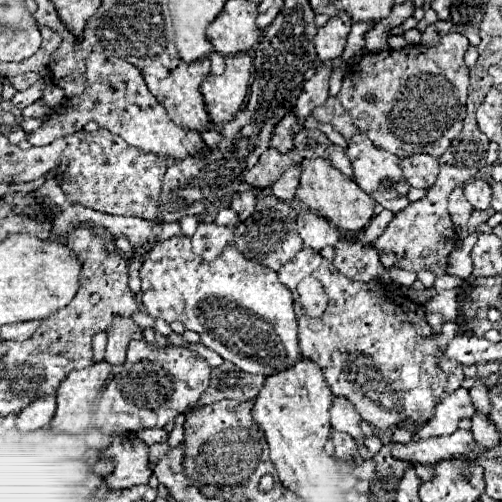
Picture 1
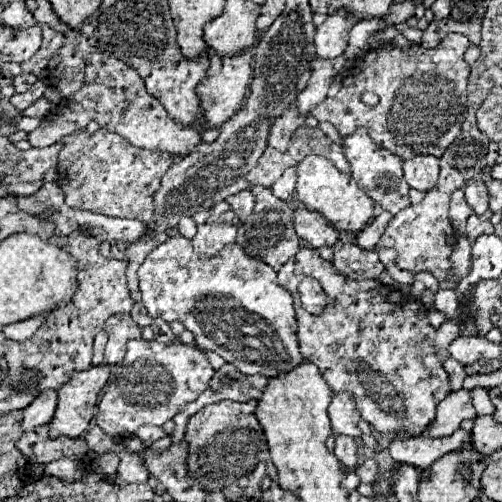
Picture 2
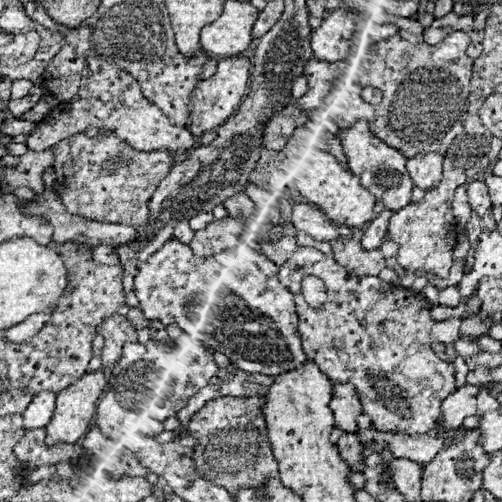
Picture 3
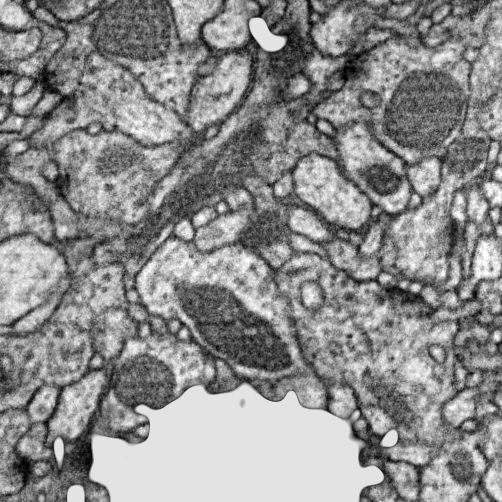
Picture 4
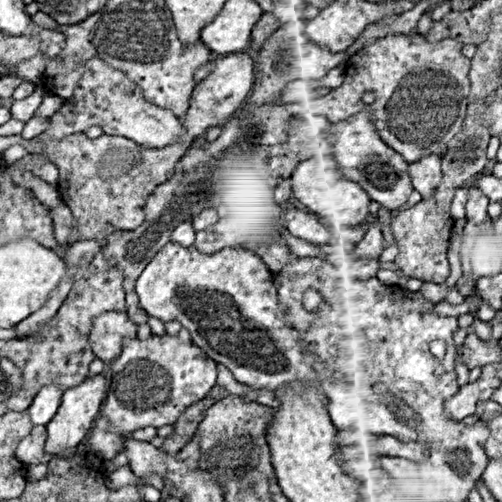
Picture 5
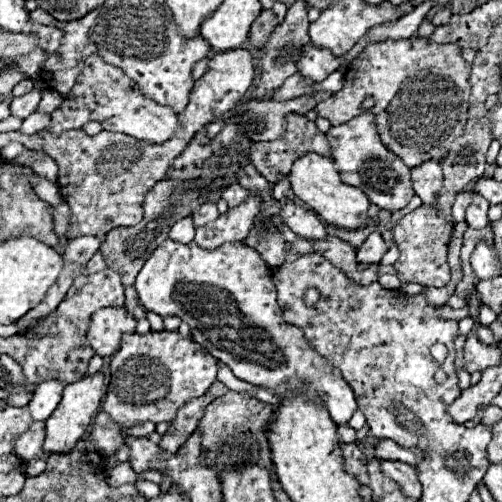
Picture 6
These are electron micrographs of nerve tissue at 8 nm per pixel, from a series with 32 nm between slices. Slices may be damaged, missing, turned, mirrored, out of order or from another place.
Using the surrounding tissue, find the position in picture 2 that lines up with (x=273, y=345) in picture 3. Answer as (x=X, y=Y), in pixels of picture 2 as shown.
(x=271, y=349)

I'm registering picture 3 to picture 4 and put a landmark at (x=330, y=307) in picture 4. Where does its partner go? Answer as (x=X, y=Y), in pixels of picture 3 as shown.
(x=332, y=303)

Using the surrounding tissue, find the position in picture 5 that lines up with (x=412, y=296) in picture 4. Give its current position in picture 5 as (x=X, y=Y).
(x=412, y=292)

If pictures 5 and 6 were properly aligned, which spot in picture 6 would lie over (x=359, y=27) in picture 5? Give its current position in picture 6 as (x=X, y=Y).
(x=359, y=31)

